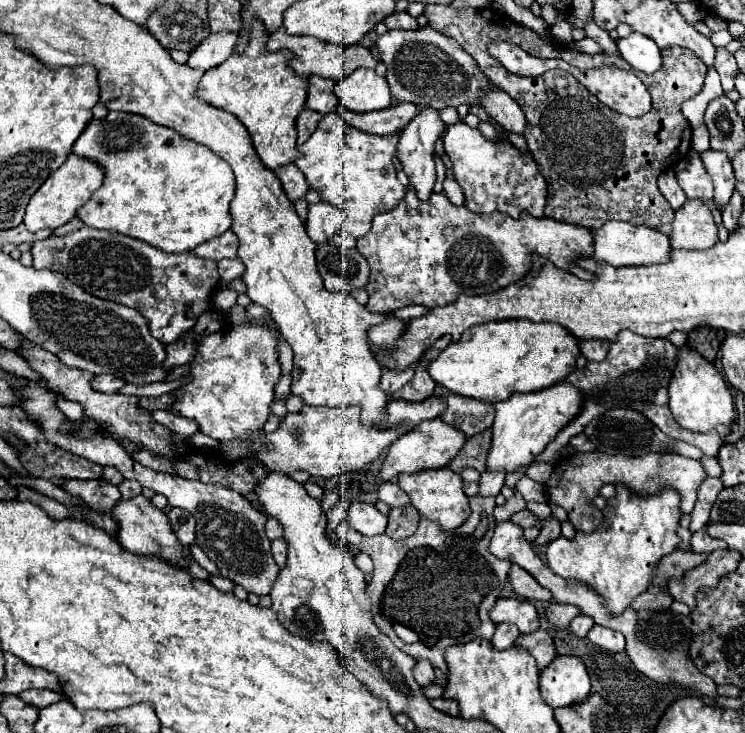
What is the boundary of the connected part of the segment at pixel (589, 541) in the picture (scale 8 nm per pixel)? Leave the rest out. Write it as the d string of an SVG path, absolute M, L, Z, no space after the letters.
M616 485L616 497L608 499L608 507L602 511L604 527L594 533L578 531L574 539L554 539L546 549L546 563L556 575L582 581L594 589L602 597L604 607L612 615L620 615L634 597L648 589L660 559L678 547L676 529L682 515L678 503L680 497L674 489L664 489L664 493L654 497L640 497L624 485Z

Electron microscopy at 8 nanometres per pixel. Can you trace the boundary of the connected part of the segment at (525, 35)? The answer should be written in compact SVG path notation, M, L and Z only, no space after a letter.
M426 5L424 15L434 29L440 29L448 37L456 39L478 61L480 69L484 69L484 75L522 107L526 115L524 139L538 163L542 177L548 183L546 217L582 225L586 229L598 229L610 219L646 227L670 223L674 219L674 209L660 193L656 181L660 173L686 159L690 151L692 129L680 111L680 103L702 91L706 65L690 49L670 47L664 49L666 55L662 53L662 69L658 69L654 75L644 75L632 69L632 73L640 77L652 95L650 113L632 119L608 109L570 73L548 71L540 77L520 77L510 73L486 53L486 45L492 39L502 39L518 45L533 56L538 53L542 59L560 57L556 59L562 58L576 67L612 65L630 69L626 61L602 53L584 55L568 47L548 43L534 31L508 19L506 13L492 11L496 9L452 9L448 5Z

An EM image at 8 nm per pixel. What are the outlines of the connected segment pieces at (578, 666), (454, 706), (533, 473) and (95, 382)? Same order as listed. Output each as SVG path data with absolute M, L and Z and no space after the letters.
M558 655L540 671L540 693L552 709L584 701L590 695L590 675L582 659Z
M438 697L438 699L432 699L430 703L432 703L438 711L442 711L442 713L458 715L458 703L456 703L456 701L450 701L450 699L442 699L442 697Z
M536 461L536 463L530 463L530 465L528 465L526 475L528 475L530 479L538 481L538 483L544 483L546 477L552 473L552 469L554 469L554 467L548 465L548 463L544 463L544 461Z
M96 375L92 379L92 387L100 393L118 393L126 385L124 379L112 377L112 375Z

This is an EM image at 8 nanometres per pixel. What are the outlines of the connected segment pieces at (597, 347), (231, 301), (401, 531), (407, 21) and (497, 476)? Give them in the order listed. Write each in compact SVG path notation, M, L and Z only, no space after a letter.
M580 341L580 351L588 361L602 361L610 349L610 341Z
M218 289L212 297L214 297L214 301L210 301L212 303L212 309L226 313L226 311L230 311L236 305L238 293L232 291L232 289Z
M406 505L406 507L394 507L388 515L388 527L386 527L386 533L394 539L406 539L410 537L416 527L418 527L418 511L412 507L412 505Z
M406 11L388 15L388 17L384 19L384 25L386 25L388 29L418 29L418 27L420 27L418 21L416 21L412 15L408 15Z
M482 473L480 477L480 497L496 497L504 485L504 473Z

